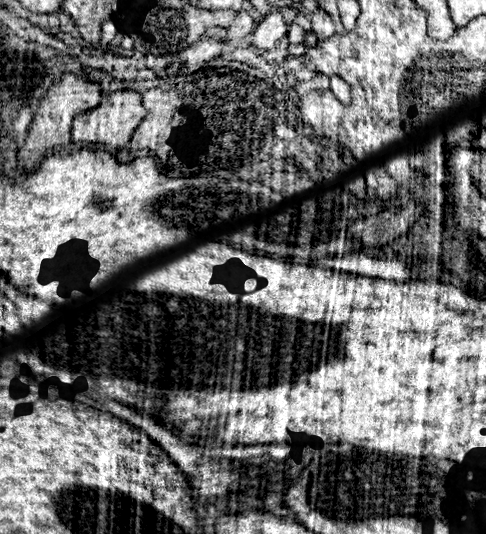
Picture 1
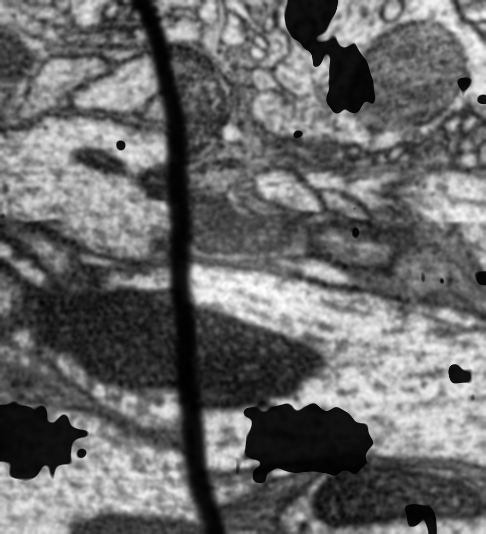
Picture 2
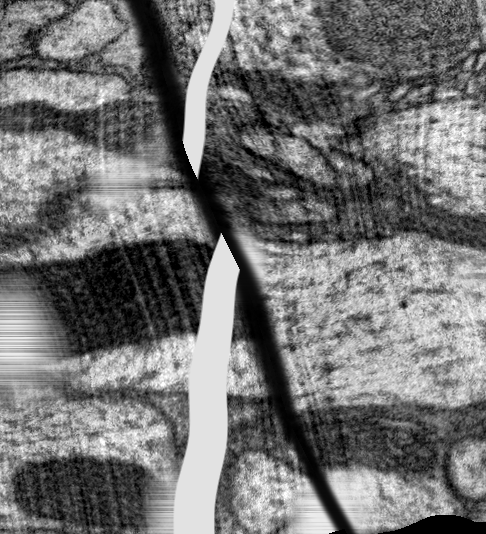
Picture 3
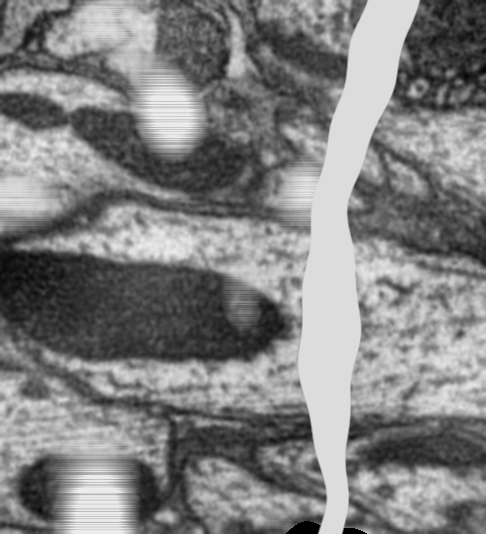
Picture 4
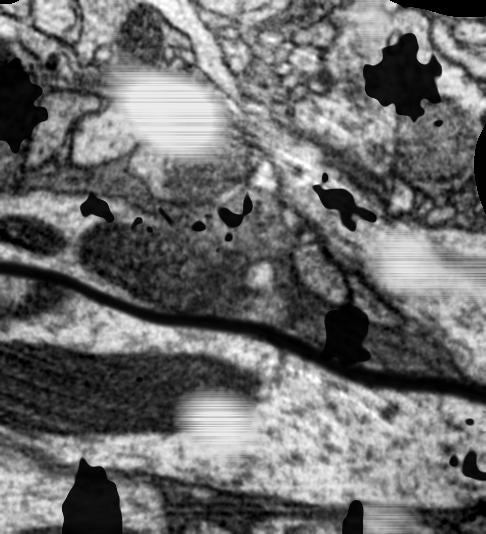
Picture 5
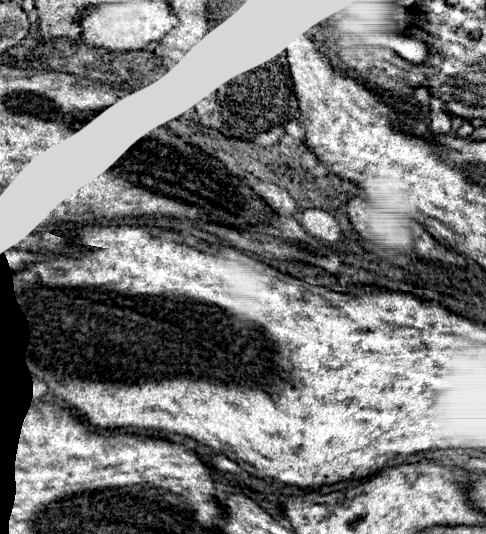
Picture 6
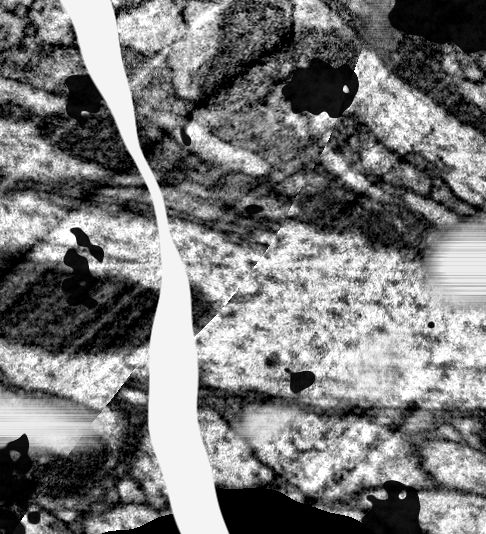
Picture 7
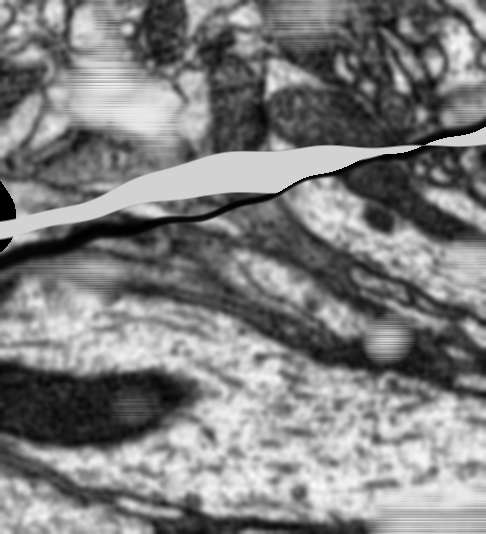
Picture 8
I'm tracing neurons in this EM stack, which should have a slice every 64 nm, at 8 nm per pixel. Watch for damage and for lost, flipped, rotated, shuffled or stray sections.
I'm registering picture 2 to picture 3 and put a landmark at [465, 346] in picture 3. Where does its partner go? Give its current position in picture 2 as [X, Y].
[483, 417]

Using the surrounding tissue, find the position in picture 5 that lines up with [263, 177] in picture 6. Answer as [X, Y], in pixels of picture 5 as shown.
[218, 237]

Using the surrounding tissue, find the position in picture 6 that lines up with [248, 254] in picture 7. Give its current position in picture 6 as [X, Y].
[302, 298]

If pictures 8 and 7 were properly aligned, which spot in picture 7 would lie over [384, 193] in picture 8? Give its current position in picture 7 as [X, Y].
[416, 81]

